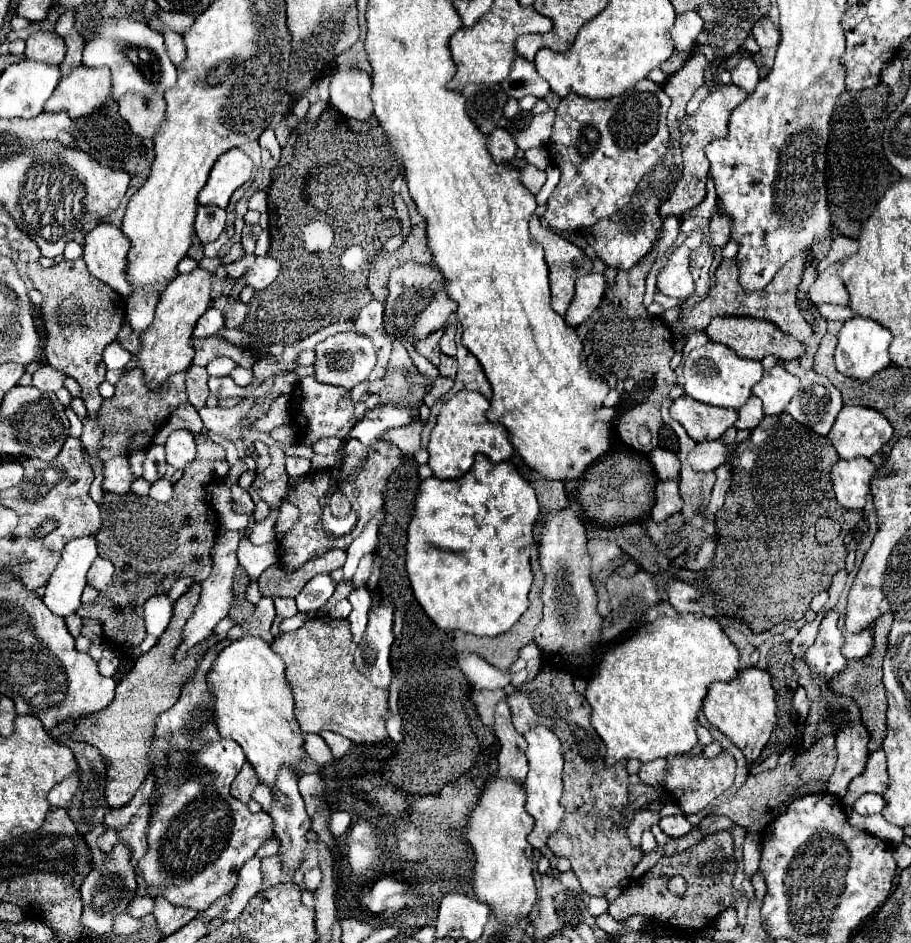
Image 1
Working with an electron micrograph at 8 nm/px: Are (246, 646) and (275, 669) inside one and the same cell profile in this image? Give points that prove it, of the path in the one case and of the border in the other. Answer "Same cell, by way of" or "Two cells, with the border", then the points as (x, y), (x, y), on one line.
Same cell, by way of (263, 652)

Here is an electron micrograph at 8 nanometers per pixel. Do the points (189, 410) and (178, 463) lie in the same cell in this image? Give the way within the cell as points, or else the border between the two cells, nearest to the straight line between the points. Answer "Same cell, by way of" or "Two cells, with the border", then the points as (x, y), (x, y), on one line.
Two cells, with the border (164, 445), (167, 442), (167, 437), (169, 437), (169, 435), (171, 435), (173, 431), (187, 430), (194, 436)

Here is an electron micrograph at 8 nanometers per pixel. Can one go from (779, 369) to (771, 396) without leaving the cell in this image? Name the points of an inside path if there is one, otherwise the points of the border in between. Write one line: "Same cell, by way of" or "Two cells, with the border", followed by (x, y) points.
Same cell, by way of (775, 396)

